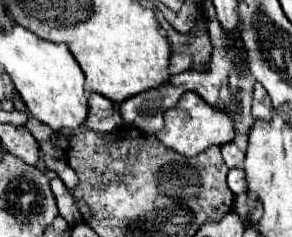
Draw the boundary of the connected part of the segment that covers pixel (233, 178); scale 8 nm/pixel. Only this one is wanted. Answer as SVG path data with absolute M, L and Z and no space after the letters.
M231 168L227 175L227 184L235 196L243 194L245 192L245 186L243 186L243 170L241 168Z

